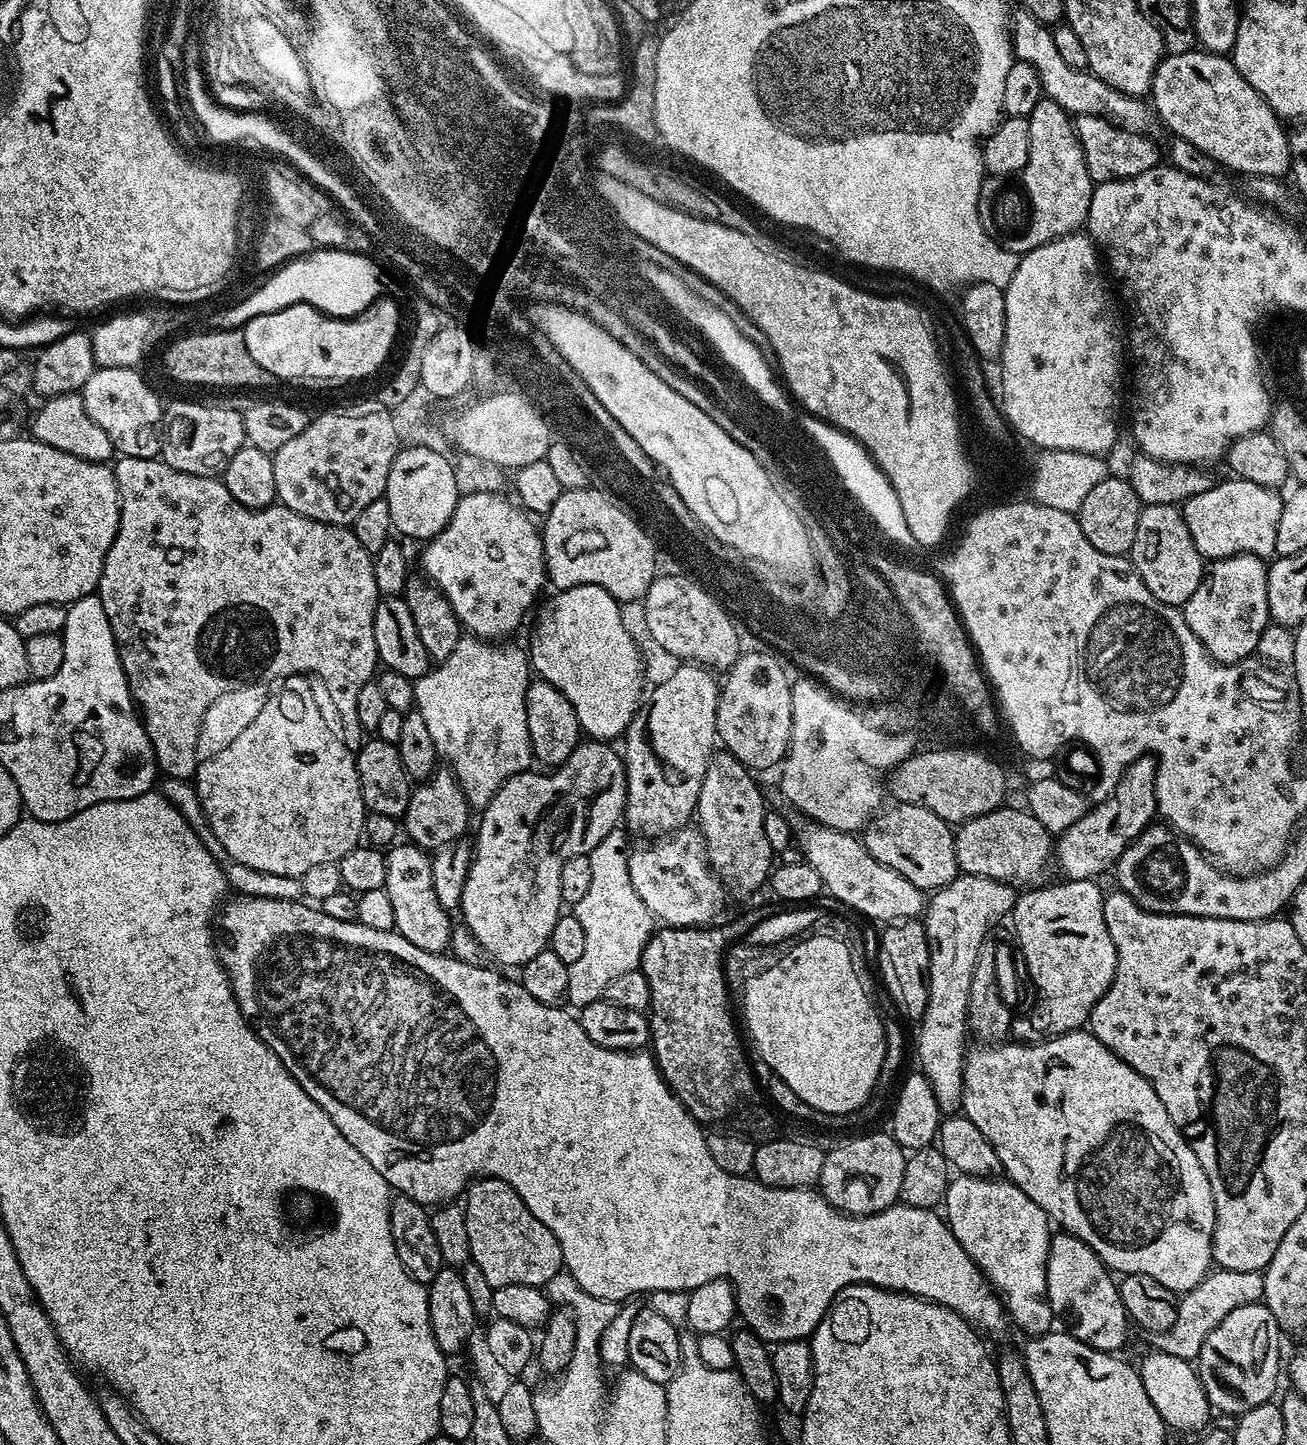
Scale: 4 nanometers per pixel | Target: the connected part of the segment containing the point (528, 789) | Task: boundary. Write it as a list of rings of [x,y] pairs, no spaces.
[[[585,739],[576,745],[576,748],[570,754],[570,758],[566,758],[566,762],[559,765],[555,770],[529,770],[521,772],[518,776],[512,776],[504,781],[504,784],[494,794],[494,798],[482,809],[484,816],[480,820],[480,829],[476,832],[476,842],[471,849],[471,864],[468,873],[465,876],[464,885],[462,886],[461,902],[458,907],[462,922],[474,934],[474,938],[478,940],[488,951],[489,957],[497,965],[500,964],[516,964],[522,966],[526,962],[530,962],[530,958],[534,958],[534,954],[545,951],[549,947],[548,939],[554,930],[554,922],[558,922],[558,918],[562,915],[562,901],[560,899],[560,875],[562,874],[562,866],[566,862],[570,862],[570,858],[578,858],[586,856],[594,850],[594,846],[598,846],[598,842],[602,842],[602,838],[606,838],[606,834],[610,834],[610,830],[614,830],[624,819],[624,807],[626,806],[626,774],[624,773],[624,758],[619,751],[616,752],[605,741]]]

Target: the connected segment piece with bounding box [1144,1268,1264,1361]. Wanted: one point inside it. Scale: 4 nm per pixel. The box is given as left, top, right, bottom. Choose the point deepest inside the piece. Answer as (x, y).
(1198, 1311)

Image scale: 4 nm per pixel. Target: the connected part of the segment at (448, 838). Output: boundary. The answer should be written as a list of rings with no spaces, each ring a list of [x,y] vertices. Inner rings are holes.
[[[436,770],[411,789],[402,823],[411,843],[425,850],[439,850],[455,844],[464,836],[463,832],[468,828],[468,815],[468,799],[464,797],[456,777],[451,771]]]

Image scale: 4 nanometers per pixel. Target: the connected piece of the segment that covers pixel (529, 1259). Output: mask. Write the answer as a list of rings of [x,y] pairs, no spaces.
[[[485,1176],[477,1178],[468,1185],[466,1189],[466,1197],[468,1201],[463,1201],[464,1217],[466,1218],[466,1238],[470,1238],[470,1260],[476,1264],[486,1274],[486,1282],[490,1282],[492,1289],[498,1286],[510,1286],[511,1284],[525,1284],[526,1286],[548,1286],[551,1285],[554,1274],[558,1274],[564,1268],[564,1259],[562,1258],[562,1250],[558,1246],[558,1238],[554,1238],[554,1234],[550,1234],[550,1230],[546,1230],[546,1226],[542,1226],[542,1222],[538,1222],[538,1218],[534,1218],[534,1214],[530,1214],[530,1210],[526,1206],[526,1202],[522,1202],[519,1194],[509,1186],[506,1182],[496,1180],[493,1176]]]

